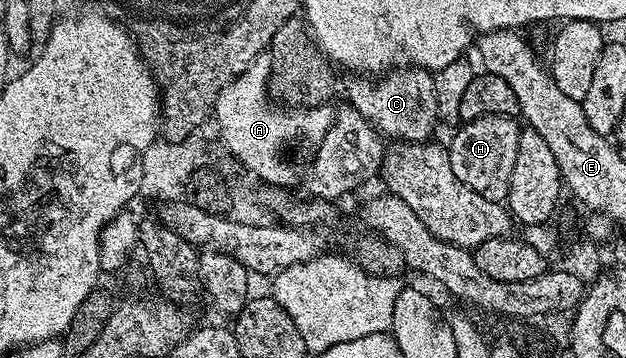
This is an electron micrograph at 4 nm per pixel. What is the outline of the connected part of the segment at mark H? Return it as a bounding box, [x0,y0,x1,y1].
[449,116,520,203]

